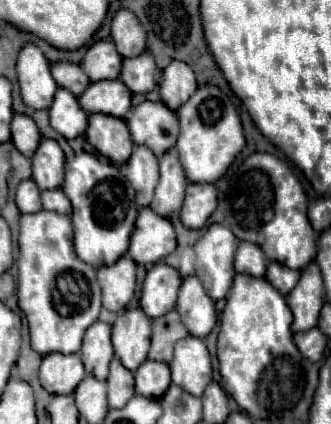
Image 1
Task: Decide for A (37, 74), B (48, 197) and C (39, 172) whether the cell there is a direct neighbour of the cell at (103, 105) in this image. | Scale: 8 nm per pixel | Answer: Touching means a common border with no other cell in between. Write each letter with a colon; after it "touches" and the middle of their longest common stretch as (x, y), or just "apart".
A: apart
B: apart
C: apart

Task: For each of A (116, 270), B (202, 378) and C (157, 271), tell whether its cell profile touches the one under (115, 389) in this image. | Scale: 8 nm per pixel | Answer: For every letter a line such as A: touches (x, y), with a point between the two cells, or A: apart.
A: apart
B: apart
C: apart

